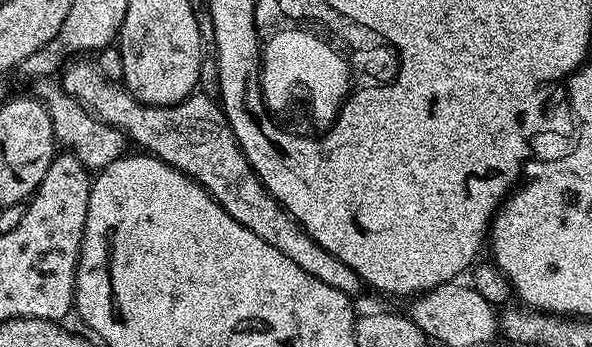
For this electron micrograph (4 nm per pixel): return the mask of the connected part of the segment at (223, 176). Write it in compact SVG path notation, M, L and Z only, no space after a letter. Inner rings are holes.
M84 59L77 61L80 61L77 65L68 65L63 70L62 88L89 113L122 130L131 144L133 141L144 148L141 150L145 154L181 169L187 177L193 177L235 221L254 231L258 239L266 239L266 243L282 251L286 259L298 263L306 275L314 275L314 279L322 279L322 283L349 295L356 295L362 289L359 275L321 247L266 191L250 167L223 108L213 98L193 95L177 105L142 105L123 84L104 78L95 64L87 65Z

